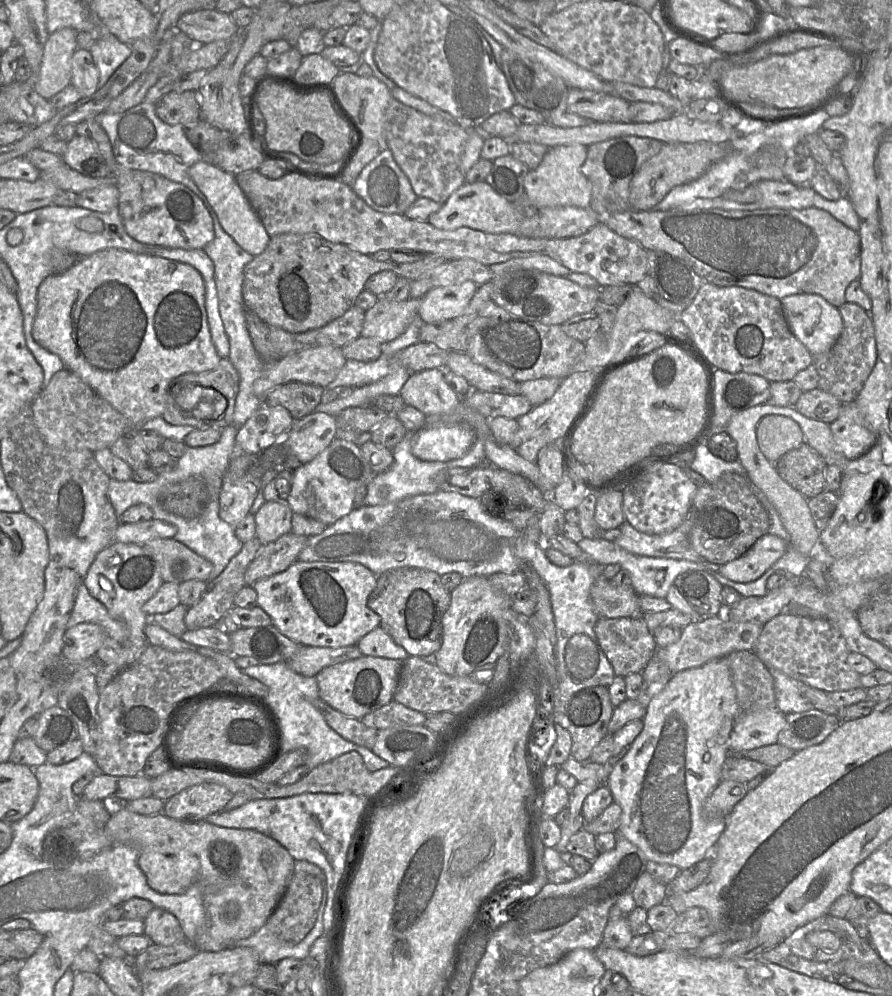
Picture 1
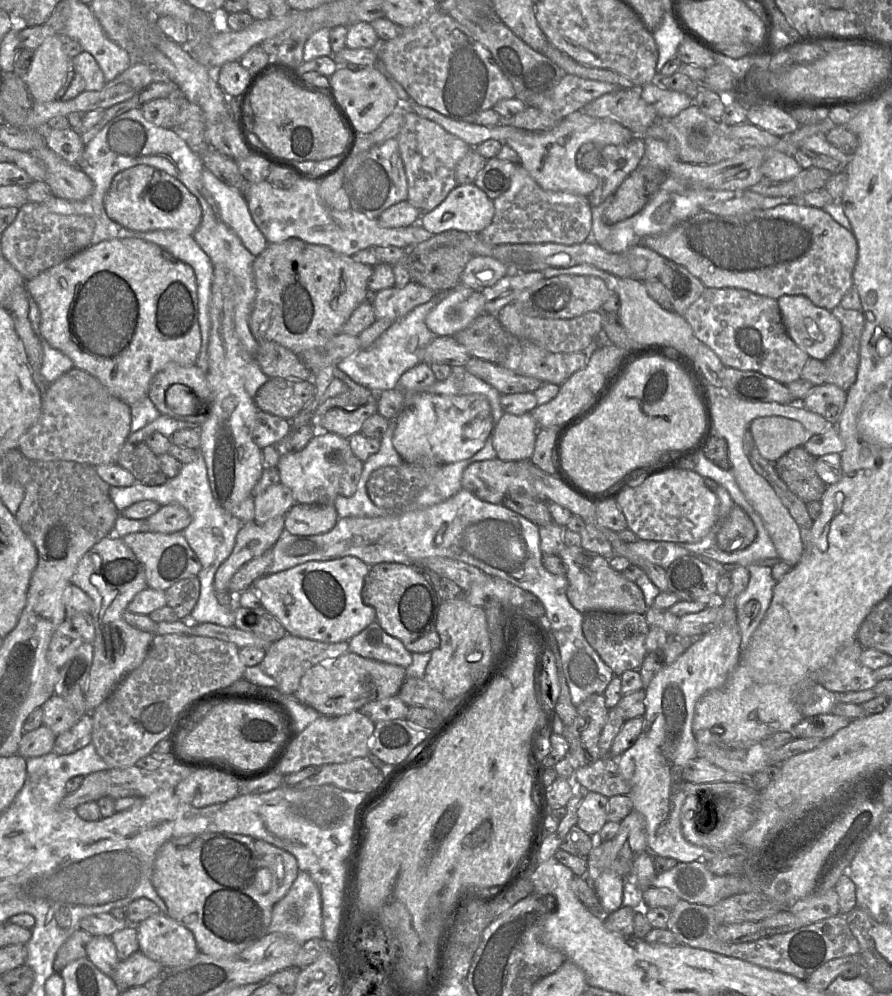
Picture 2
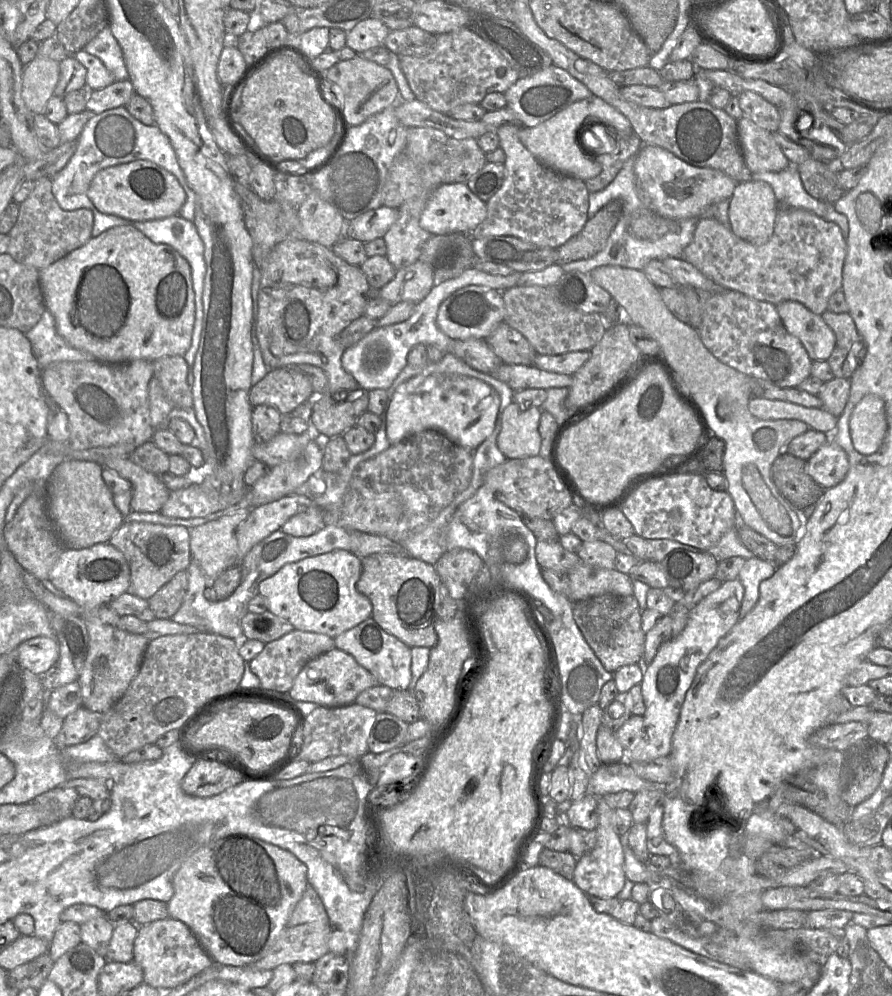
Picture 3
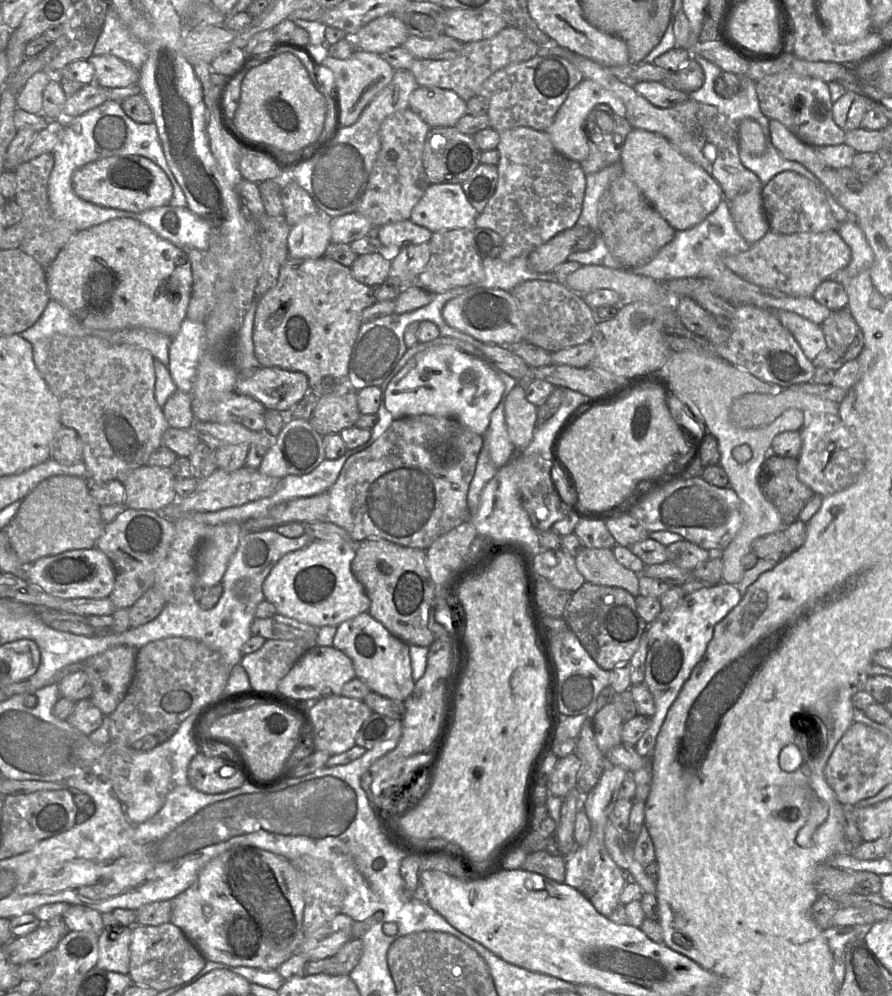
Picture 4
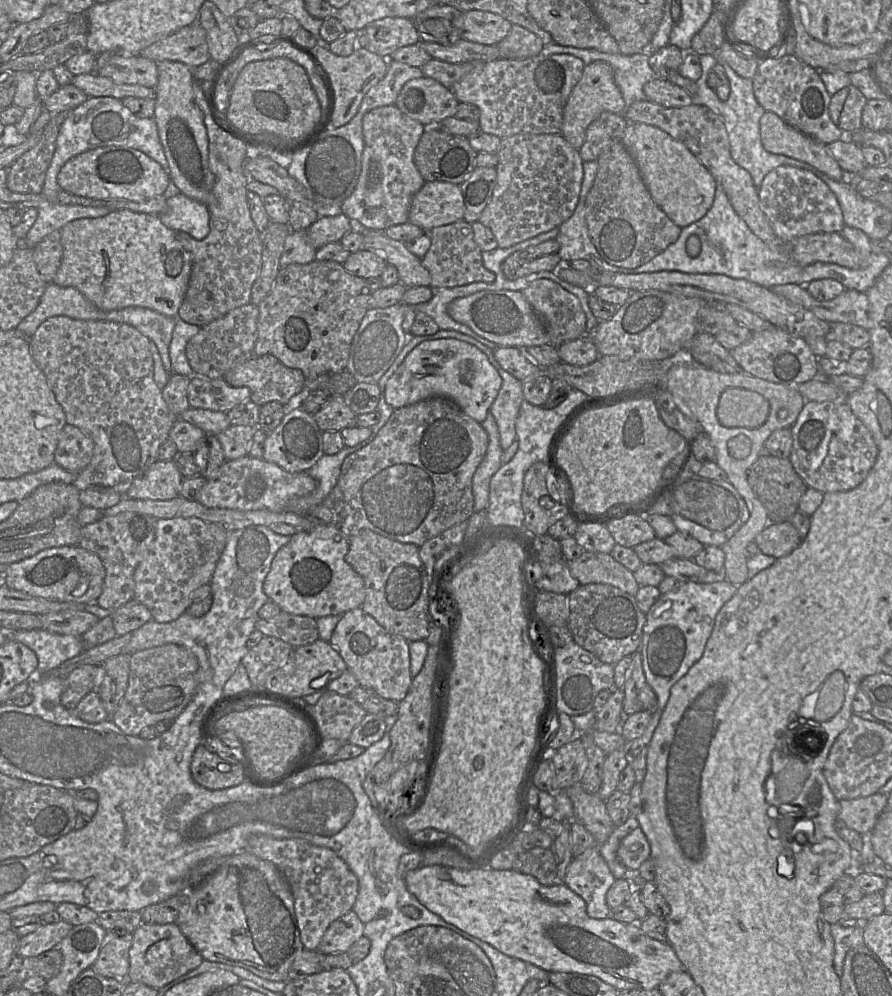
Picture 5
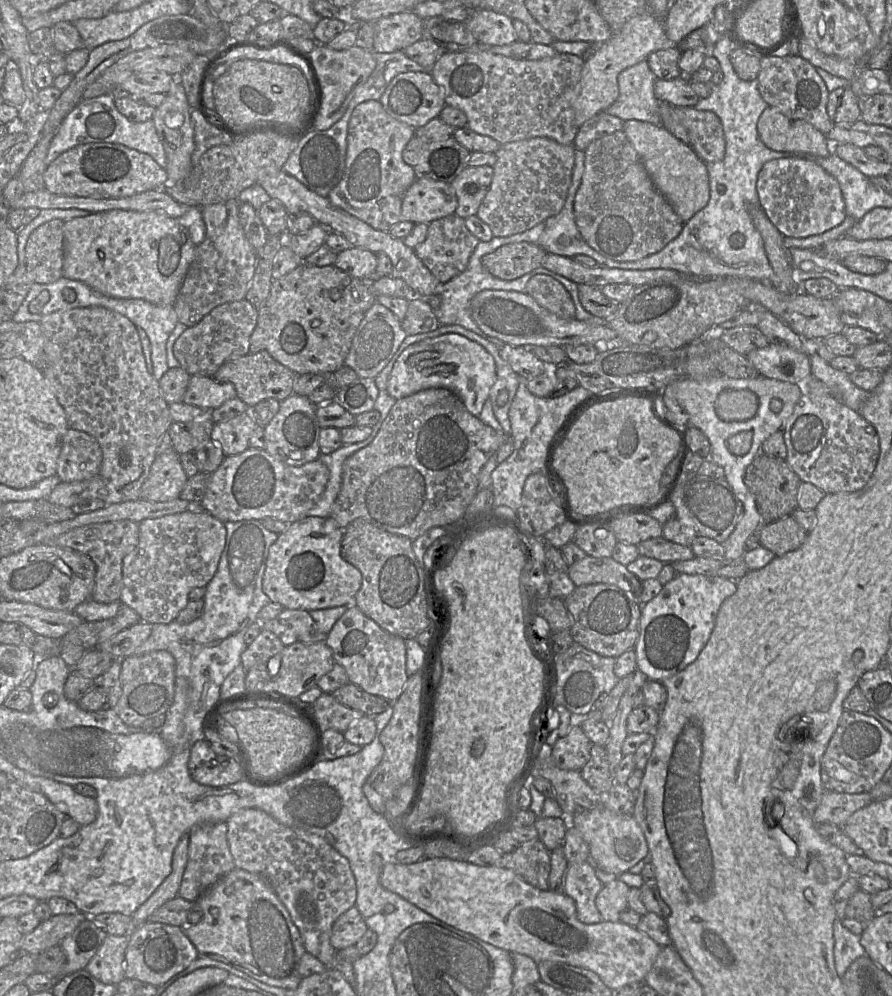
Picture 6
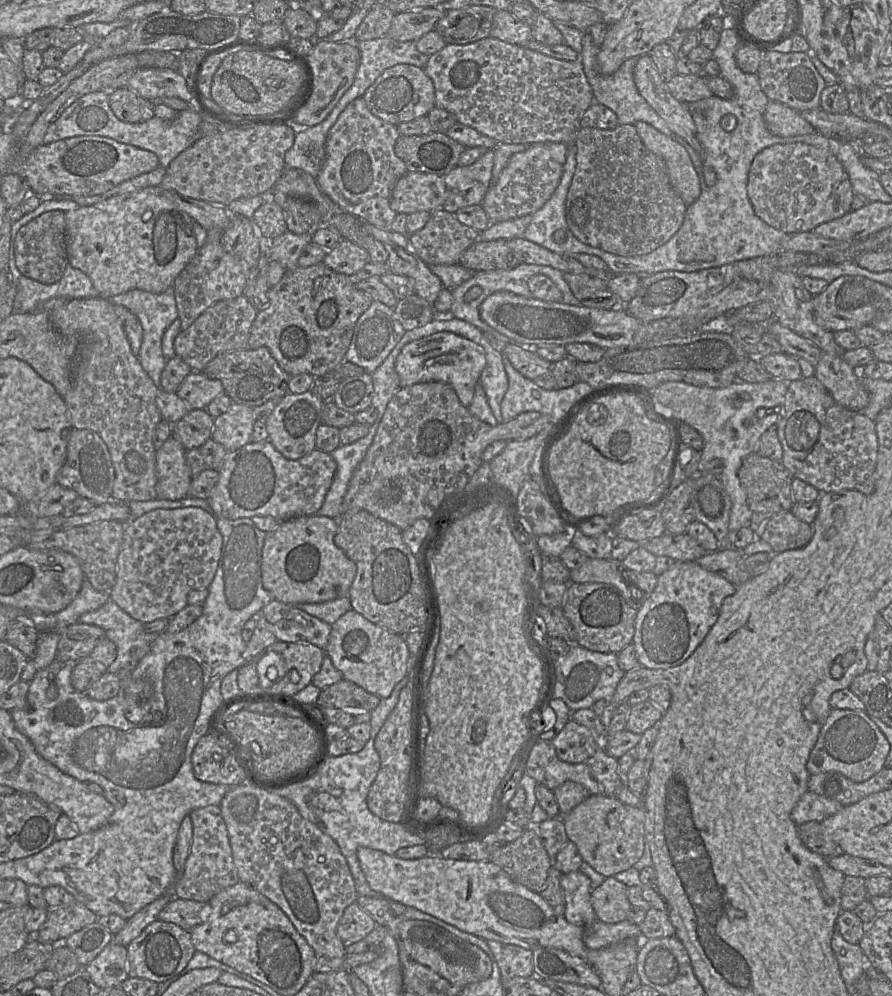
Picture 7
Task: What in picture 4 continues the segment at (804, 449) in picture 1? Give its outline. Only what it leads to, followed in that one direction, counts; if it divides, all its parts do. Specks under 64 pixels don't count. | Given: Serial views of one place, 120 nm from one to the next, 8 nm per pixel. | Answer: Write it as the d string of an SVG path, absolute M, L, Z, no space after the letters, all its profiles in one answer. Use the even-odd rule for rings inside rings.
M770 453L759 470L757 481L785 526L798 519L804 506L814 496L814 492L798 478L796 458Z

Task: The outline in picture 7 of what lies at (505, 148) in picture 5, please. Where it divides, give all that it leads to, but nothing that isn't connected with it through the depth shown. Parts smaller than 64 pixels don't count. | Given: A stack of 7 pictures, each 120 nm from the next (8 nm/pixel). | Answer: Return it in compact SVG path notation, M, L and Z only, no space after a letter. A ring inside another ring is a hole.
M535 143L525 151L514 154L482 201L490 224L532 215L540 210L560 184L567 152L568 145L563 143Z

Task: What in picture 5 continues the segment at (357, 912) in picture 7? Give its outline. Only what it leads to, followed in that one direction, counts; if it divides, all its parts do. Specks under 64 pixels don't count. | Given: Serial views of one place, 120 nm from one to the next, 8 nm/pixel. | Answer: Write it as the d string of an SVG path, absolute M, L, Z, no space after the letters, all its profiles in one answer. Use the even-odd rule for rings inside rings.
M350 910L328 926L317 952L321 955L346 952L363 936L363 930L364 924L355 912Z

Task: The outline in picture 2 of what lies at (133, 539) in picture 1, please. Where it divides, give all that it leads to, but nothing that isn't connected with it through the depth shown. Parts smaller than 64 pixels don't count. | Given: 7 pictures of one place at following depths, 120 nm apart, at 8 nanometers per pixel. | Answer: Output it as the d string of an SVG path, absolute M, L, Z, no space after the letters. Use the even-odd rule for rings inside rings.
M178 503L161 506L146 519L147 532L170 534L183 531L191 522L188 510Z

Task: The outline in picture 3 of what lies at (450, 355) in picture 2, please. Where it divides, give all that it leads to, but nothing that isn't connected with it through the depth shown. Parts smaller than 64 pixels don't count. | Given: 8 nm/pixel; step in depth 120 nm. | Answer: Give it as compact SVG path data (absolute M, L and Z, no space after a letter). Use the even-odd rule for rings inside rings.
M485 339L454 340L450 352L479 372L491 373L502 364Z

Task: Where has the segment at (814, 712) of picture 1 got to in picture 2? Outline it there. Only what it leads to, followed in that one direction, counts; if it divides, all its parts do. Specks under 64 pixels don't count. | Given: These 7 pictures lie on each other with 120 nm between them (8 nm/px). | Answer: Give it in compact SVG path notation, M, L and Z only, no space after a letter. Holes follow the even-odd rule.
M832 713L805 716L795 726L793 738L817 737L826 740L850 722L849 719Z

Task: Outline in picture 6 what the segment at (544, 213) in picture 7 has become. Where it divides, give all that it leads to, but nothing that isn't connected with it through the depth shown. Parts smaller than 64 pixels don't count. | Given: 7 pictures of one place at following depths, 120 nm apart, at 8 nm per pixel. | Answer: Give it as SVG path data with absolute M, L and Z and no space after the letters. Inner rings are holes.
M576 150L572 181L565 204L557 215L548 218L544 222L544 231L536 244L547 253L565 257L586 255L593 258L598 266L607 267L607 265L602 265L605 260L583 239L575 222L574 200L582 181L585 169L584 161L585 153Z

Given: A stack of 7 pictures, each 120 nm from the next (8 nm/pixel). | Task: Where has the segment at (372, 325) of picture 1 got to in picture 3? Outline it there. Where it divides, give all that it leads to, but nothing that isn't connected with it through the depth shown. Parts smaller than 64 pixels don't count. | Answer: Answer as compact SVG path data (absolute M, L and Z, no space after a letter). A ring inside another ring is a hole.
M417 260L396 270L394 278L380 289L382 299L392 305L410 301L420 303L435 286L432 265Z

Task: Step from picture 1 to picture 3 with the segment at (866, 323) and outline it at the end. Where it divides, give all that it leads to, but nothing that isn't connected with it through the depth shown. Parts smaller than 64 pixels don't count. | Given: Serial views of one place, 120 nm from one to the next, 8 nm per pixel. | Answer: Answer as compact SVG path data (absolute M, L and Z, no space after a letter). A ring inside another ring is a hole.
M826 310L821 317L836 337L834 350L827 360L833 375L837 378L851 379L865 356L865 342L849 313Z

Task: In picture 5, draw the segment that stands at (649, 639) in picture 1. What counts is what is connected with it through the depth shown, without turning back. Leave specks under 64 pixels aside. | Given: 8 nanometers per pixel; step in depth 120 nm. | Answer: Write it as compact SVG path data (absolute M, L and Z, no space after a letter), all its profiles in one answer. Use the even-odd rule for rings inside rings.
M580 584L568 594L568 607L570 616L567 625L573 634L574 641L602 662L615 665L623 657L632 655L640 649L646 614L638 607L635 596L610 584Z

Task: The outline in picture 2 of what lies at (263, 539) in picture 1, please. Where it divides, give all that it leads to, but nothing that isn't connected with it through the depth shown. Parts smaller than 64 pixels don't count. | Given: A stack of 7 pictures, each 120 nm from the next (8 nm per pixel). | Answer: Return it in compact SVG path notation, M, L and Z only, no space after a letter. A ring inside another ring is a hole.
M279 483L257 495L254 501L254 521L262 524L276 516L285 516L295 504L290 488Z

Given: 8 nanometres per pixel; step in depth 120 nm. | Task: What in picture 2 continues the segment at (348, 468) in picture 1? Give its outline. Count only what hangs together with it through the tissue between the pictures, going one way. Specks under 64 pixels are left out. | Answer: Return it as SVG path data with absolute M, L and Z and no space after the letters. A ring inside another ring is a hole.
M317 431L304 449L281 454L276 470L280 476L280 483L292 491L295 503L333 504L339 495L340 479L346 460L352 455L347 438Z

